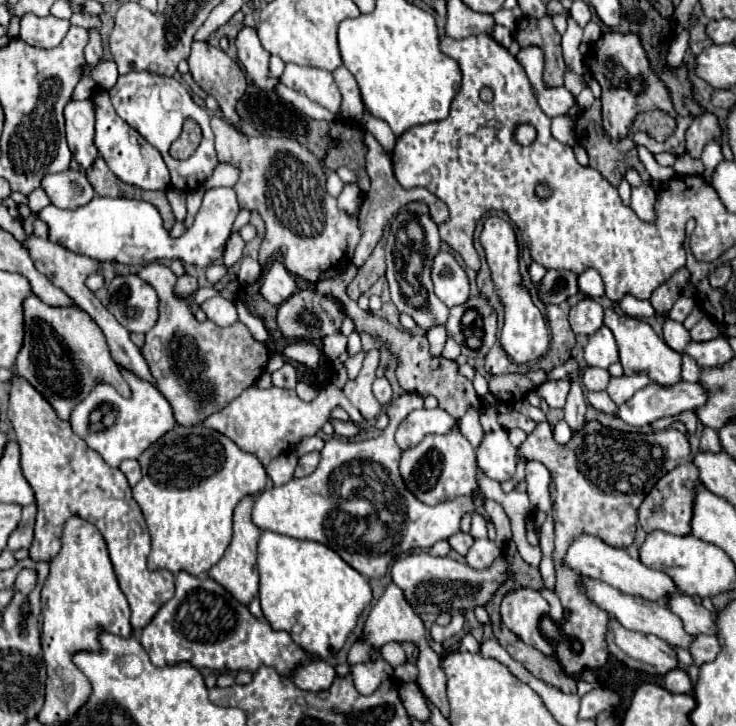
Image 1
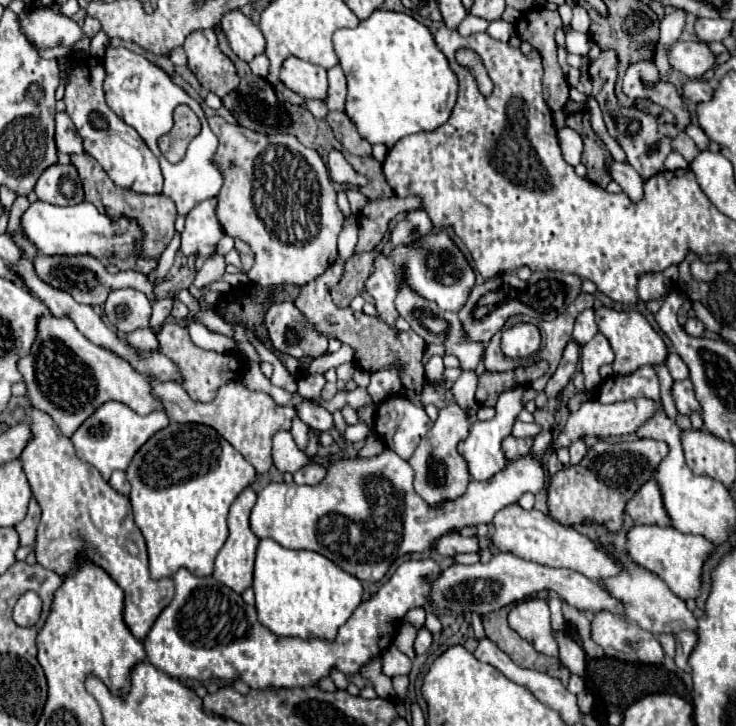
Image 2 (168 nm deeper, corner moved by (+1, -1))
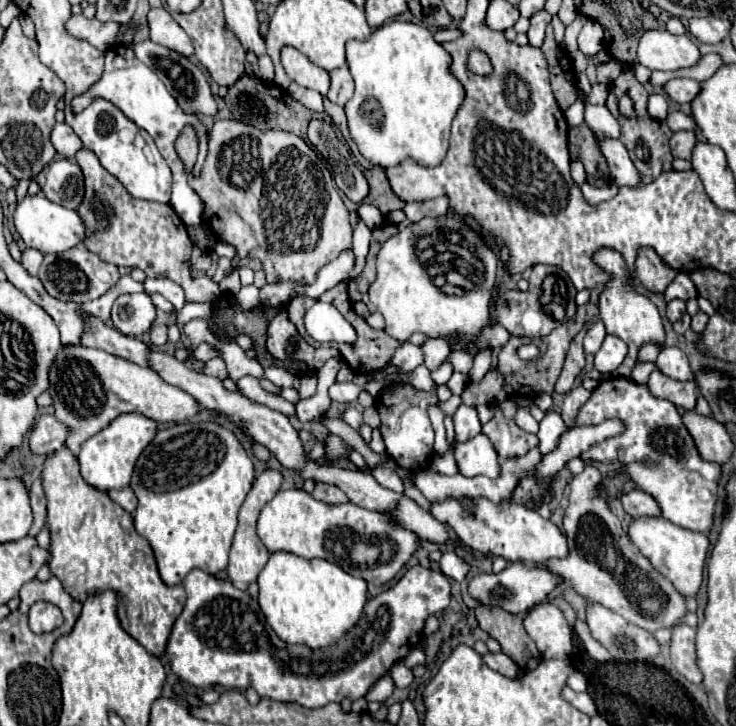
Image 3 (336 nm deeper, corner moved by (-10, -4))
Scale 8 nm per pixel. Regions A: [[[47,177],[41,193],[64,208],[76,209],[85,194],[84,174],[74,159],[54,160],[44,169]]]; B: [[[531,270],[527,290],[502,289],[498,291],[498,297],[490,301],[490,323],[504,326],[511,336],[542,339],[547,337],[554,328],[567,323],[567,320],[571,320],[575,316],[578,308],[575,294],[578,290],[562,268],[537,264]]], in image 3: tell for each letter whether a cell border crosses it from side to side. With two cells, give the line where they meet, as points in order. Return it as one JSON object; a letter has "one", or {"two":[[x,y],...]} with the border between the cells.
{"A":"one","B":"one"}

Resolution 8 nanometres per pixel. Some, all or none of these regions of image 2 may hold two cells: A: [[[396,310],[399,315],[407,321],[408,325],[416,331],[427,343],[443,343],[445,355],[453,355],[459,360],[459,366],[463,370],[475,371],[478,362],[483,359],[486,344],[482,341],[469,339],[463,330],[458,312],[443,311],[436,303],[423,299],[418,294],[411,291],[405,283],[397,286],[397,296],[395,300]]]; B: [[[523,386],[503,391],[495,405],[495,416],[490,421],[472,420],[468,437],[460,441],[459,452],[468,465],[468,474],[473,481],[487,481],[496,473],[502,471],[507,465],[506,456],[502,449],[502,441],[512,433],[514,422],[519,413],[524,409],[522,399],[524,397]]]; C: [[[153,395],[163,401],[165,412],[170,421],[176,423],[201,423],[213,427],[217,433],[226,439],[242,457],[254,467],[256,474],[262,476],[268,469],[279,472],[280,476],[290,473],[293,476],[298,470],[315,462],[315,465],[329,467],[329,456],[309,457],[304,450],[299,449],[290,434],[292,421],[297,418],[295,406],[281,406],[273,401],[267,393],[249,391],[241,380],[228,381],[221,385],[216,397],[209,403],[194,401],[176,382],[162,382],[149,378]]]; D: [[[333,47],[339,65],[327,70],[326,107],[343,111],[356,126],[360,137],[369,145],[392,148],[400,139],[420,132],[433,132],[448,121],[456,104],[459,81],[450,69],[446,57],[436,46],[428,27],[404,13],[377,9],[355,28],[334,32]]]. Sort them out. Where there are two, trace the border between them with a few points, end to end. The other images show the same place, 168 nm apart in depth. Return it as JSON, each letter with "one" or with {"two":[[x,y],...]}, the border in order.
{"A":"one","B":"one","C":{"two":[[289,430],[277,431],[271,437],[273,468]]},"D":{"two":[[339,64],[343,70],[346,82],[344,111]]}}

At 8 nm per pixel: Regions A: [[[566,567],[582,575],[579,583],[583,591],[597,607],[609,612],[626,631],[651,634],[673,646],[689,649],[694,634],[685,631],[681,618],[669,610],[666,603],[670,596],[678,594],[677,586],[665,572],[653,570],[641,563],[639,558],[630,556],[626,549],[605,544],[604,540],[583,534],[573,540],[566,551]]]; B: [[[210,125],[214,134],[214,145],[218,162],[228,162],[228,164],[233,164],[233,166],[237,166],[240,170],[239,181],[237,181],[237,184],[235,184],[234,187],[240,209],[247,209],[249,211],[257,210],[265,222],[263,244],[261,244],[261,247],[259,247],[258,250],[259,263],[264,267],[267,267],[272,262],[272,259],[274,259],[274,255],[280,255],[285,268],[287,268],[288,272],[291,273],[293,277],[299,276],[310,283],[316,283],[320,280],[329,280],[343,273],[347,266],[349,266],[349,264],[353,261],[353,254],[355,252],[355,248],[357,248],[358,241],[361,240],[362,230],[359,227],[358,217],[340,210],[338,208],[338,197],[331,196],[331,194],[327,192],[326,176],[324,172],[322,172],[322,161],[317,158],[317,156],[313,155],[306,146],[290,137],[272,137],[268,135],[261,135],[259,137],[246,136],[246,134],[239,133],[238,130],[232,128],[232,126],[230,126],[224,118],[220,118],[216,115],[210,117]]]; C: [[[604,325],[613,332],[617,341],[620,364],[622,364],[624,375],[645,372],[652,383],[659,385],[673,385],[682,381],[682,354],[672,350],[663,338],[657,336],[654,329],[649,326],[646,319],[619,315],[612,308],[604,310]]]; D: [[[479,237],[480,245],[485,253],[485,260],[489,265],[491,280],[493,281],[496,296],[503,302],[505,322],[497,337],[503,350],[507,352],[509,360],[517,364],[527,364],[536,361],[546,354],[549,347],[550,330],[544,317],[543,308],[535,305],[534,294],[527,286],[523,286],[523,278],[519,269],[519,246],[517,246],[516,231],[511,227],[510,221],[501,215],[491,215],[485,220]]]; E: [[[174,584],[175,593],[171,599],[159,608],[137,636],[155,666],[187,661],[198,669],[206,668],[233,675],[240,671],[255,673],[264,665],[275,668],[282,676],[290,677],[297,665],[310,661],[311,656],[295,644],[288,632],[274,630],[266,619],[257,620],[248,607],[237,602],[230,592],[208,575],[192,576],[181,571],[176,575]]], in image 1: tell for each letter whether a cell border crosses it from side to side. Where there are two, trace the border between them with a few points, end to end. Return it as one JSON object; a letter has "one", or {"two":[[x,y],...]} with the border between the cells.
{"A":{"two":[[582,577],[587,576],[601,579],[620,591],[640,595],[646,599],[665,604]]},"B":"one","C":"one","D":"one","E":"one"}

